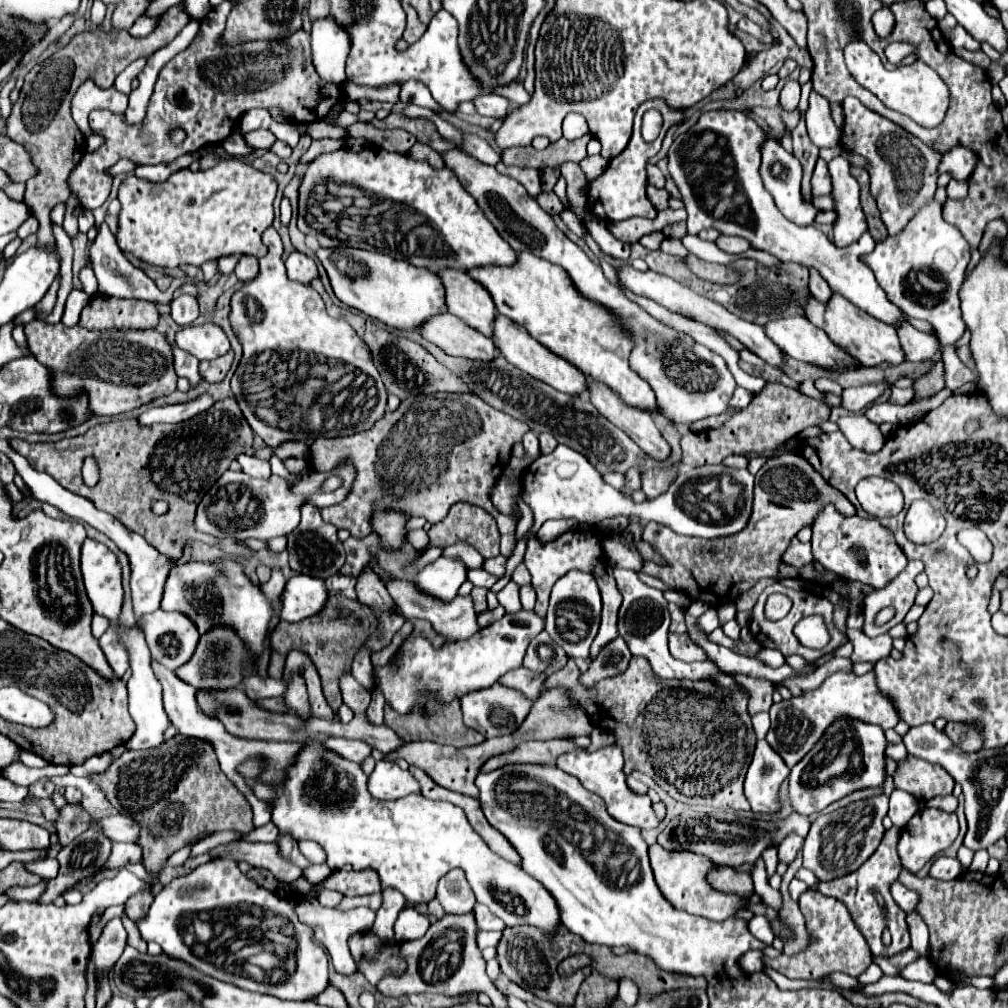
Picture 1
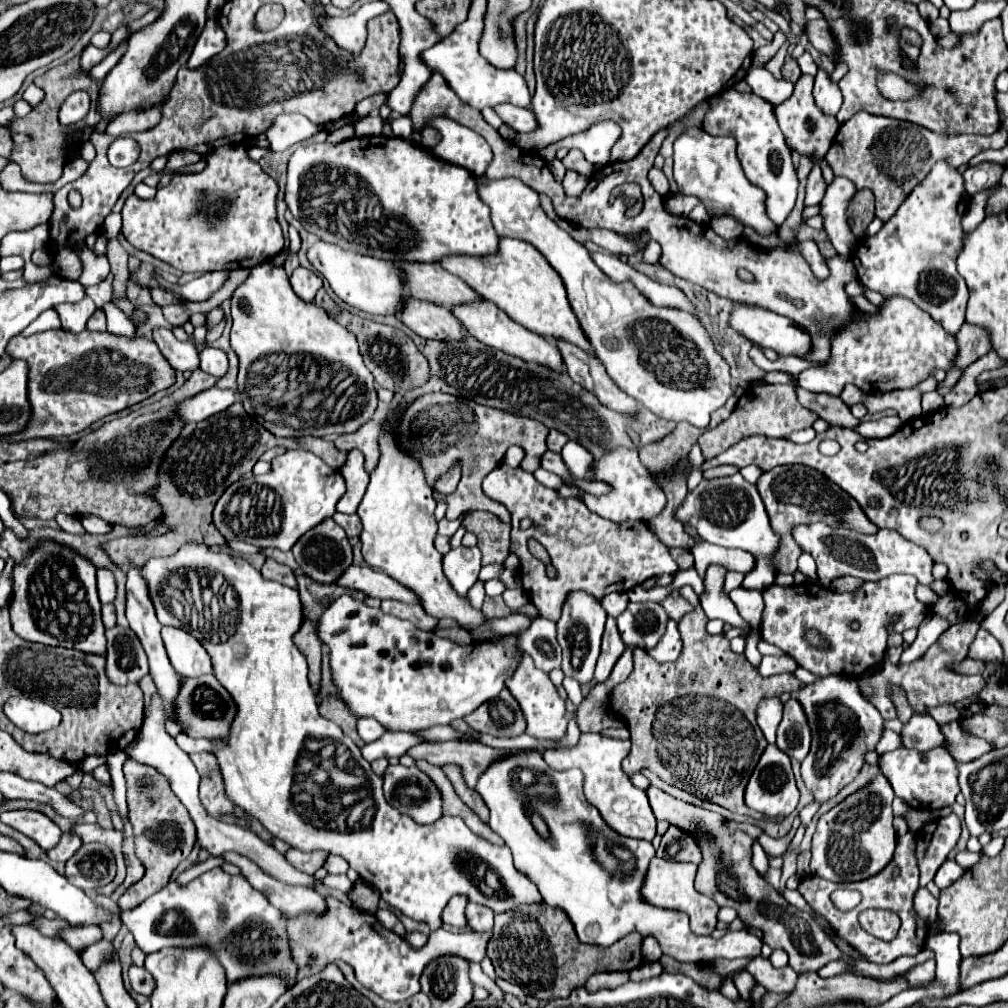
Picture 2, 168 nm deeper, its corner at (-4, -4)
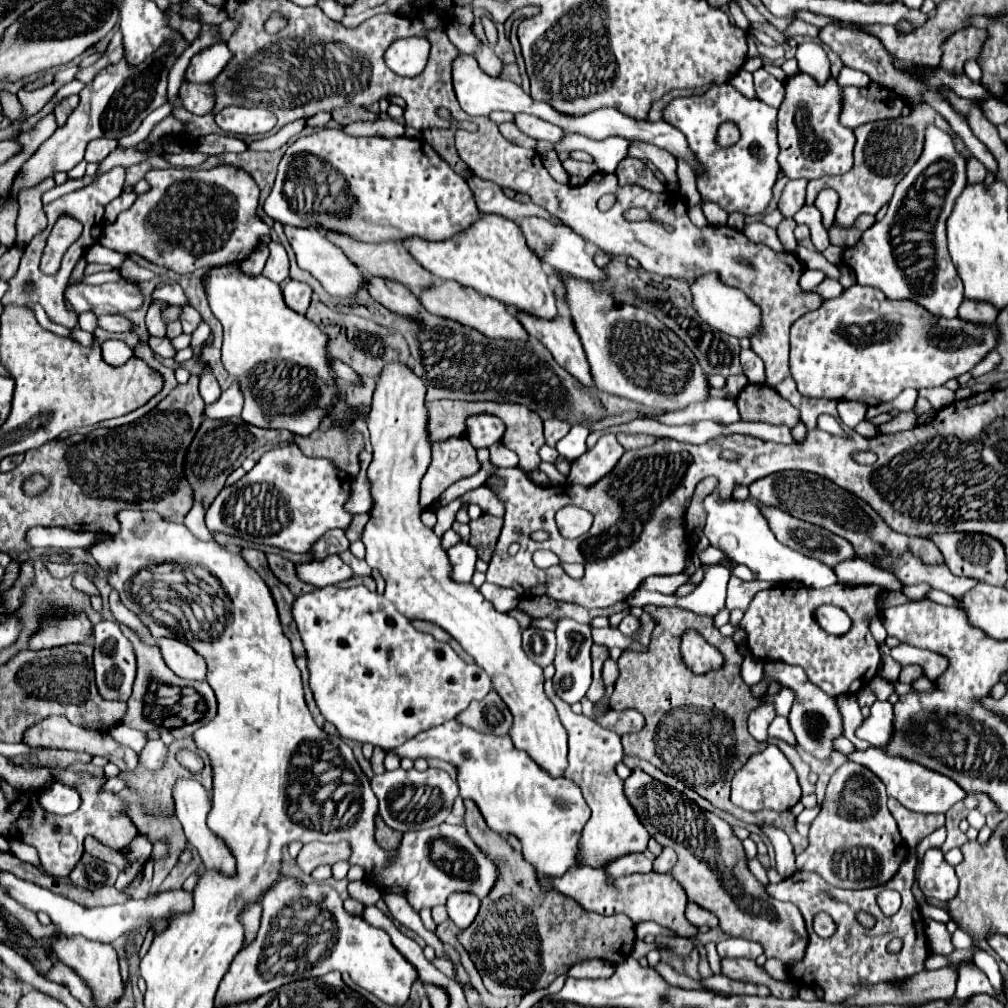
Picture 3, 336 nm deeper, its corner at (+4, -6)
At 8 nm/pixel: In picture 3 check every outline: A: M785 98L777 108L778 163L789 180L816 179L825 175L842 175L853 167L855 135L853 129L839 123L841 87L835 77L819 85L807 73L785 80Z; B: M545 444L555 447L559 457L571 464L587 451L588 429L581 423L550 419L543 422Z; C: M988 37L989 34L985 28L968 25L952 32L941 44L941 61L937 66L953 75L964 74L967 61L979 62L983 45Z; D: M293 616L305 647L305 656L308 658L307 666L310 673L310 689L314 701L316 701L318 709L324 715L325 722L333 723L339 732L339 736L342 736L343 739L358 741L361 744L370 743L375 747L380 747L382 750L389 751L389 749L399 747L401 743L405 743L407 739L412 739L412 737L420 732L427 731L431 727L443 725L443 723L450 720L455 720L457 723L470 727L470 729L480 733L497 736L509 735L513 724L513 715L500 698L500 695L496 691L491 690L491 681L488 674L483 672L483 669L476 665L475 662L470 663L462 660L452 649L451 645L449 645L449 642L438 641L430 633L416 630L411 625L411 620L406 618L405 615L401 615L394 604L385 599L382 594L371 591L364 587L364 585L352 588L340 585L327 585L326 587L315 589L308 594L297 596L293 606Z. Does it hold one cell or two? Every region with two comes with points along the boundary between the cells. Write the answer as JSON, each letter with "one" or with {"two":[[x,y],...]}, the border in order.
{"A":"one","B":{"two":[[572,423],[568,431],[555,446]]},"C":"one","D":{"two":[[491,690],[481,699],[473,700],[455,719]]}}

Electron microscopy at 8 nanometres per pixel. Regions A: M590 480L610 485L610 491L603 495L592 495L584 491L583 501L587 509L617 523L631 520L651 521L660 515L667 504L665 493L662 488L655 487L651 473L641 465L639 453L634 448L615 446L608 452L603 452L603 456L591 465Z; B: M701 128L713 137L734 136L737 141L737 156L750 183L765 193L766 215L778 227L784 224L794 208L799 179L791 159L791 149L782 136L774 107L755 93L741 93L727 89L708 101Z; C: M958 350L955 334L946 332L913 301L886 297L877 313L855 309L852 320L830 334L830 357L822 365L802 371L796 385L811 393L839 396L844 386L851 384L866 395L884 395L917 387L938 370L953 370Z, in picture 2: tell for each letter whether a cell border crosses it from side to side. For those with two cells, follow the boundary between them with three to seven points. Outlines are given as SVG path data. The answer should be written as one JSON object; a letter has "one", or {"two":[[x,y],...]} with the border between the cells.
{"A":"one","B":"one","C":"one"}

